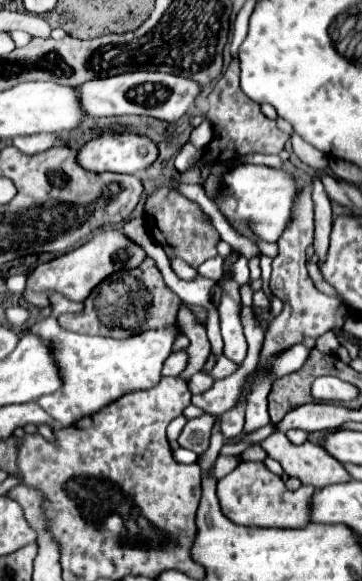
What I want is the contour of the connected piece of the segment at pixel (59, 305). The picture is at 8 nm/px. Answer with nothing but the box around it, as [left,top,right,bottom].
[49,293,83,317]

